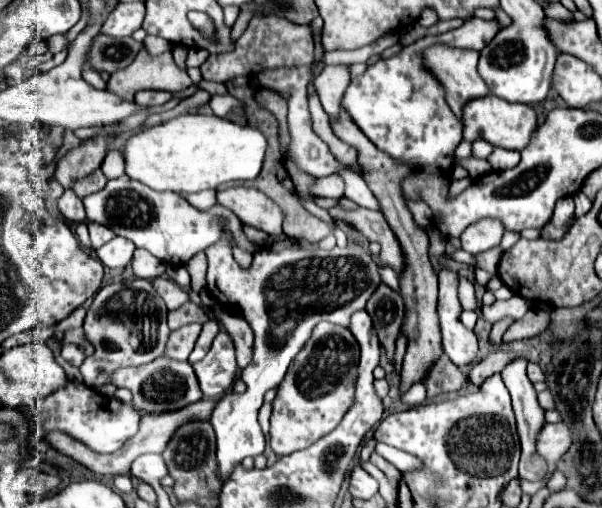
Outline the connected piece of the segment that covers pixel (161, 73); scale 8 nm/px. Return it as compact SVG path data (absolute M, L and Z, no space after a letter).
M144 49L126 71L118 71L108 81L108 91L132 99L140 89L170 89L170 93L180 93L192 79L188 77L186 69L180 69L172 53L162 53L158 57L150 57Z

